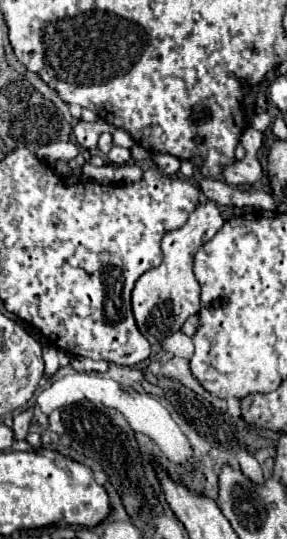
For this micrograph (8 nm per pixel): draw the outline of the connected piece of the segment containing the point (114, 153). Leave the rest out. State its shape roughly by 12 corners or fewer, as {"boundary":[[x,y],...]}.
{"boundary":[[113,146],[107,158],[113,164],[127,164],[131,150]]}

